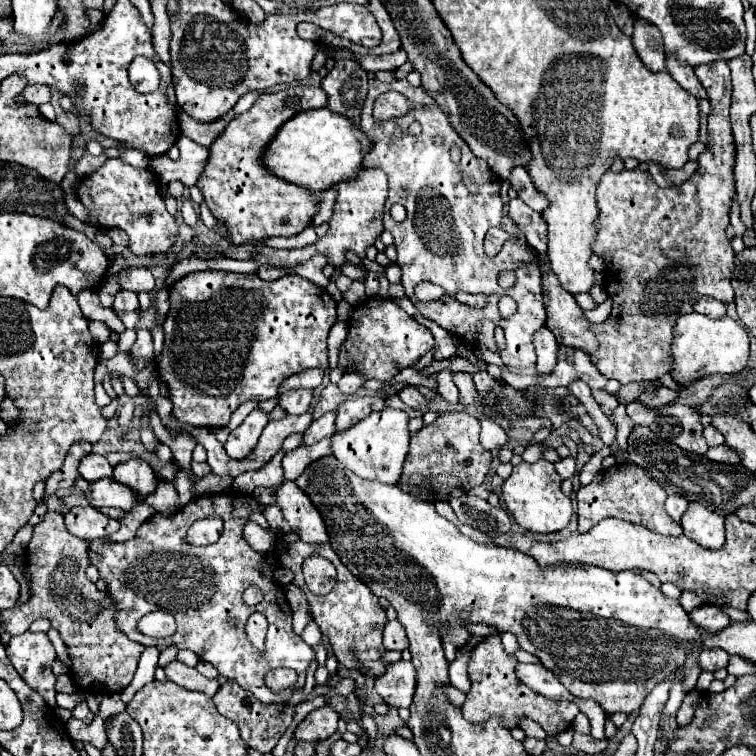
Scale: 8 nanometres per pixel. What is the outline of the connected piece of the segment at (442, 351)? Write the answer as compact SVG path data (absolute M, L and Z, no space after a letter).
M415 314L413 320L426 326L433 334L435 339L436 348L435 354L433 356L433 363L436 360L443 360L451 357L456 353L456 346L453 340L448 336L445 329L441 328L435 322L425 318L421 314Z

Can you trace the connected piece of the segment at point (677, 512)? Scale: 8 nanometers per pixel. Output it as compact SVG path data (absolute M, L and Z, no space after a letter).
M669 496L667 502L665 502L665 510L667 510L667 514L669 514L675 522L679 522L681 516L685 514L687 504L689 504L689 502L687 502L683 496Z

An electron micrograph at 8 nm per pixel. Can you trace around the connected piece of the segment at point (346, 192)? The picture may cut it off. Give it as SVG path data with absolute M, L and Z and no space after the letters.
M363 170L361 176L357 176L351 182L341 182L337 186L337 200L335 200L335 210L329 224L329 230L323 238L319 238L315 244L303 246L303 248L295 248L295 250L273 250L269 246L257 244L259 248L259 256L257 262L261 264L273 264L273 266L285 266L285 264L301 264L311 260L313 256L321 254L329 260L329 264L333 264L333 268L341 268L347 258L347 252L355 252L359 258L365 258L365 250L369 246L375 244L375 240L381 236L383 232L383 208L385 208L385 200L387 200L387 176L381 170Z

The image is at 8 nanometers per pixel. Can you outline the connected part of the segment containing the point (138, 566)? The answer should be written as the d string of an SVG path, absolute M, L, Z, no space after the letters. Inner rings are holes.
M229 492L225 496L211 494L191 500L177 510L171 518L155 516L141 524L133 540L115 544L107 540L93 540L89 548L89 560L99 568L101 578L107 582L107 590L117 602L117 624L135 642L145 646L167 648L175 644L179 650L189 648L201 660L211 662L221 676L235 680L241 688L255 694L265 704L285 704L291 698L291 690L273 694L263 678L269 670L285 666L299 674L295 690L301 692L305 684L305 672L315 660L315 650L307 646L291 628L291 608L281 586L259 572L263 556L255 552L243 538L243 526L249 520L251 510L263 512L255 500L241 498L245 494ZM201 518L221 518L223 534L215 544L189 546L185 542L187 528ZM249 586L257 586L263 592L263 600L257 606L243 602L243 592ZM155 610L169 612L177 622L177 632L169 638L149 638L139 632L137 622ZM253 612L267 616L269 630L265 638L265 652L259 652L245 636L245 622Z

